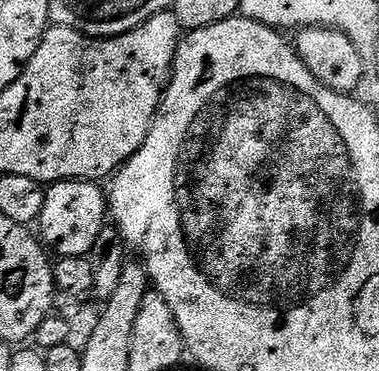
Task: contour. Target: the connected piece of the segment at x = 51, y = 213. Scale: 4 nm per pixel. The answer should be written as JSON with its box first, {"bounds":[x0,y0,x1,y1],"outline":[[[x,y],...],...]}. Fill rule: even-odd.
{"bounds":[40,180,108,257],"outline":[[[58,180],[46,188],[40,240],[51,253],[58,252],[59,257],[93,253],[96,238],[108,227],[108,196],[102,187],[93,180]]]}

